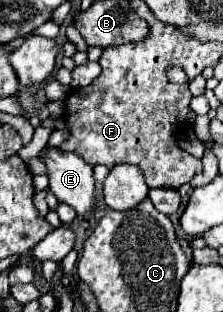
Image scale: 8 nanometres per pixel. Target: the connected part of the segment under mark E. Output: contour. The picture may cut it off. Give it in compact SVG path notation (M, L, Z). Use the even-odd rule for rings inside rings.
M56 147L48 149L44 159L48 167L50 191L60 203L70 205L78 215L86 215L94 207L94 171L76 153L64 153Z

